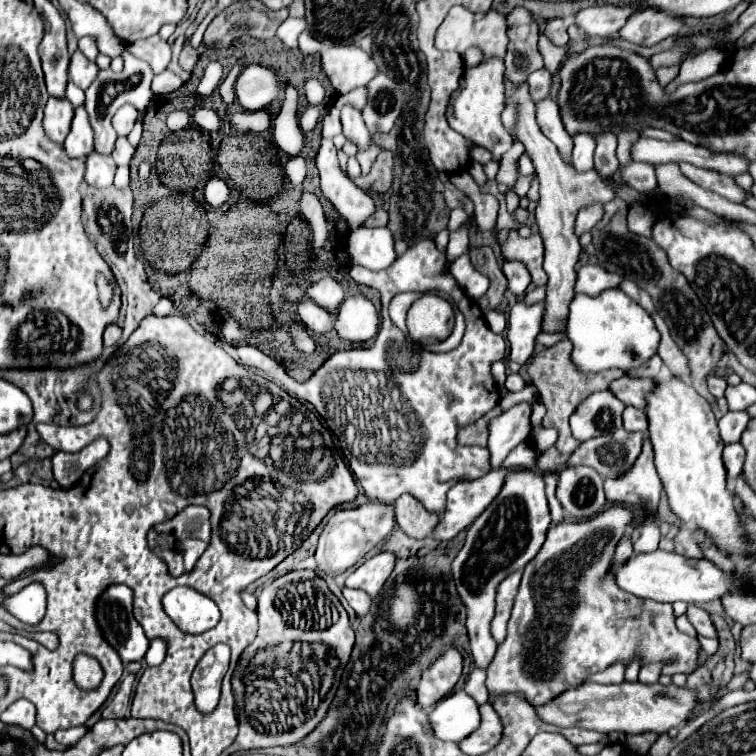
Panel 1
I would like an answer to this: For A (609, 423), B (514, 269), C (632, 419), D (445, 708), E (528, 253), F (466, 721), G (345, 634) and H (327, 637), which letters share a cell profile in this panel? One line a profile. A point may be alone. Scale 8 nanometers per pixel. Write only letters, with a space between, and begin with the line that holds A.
A
B
C
D F
E
G H

